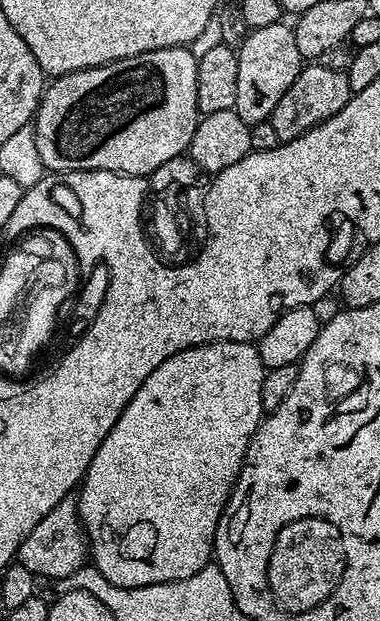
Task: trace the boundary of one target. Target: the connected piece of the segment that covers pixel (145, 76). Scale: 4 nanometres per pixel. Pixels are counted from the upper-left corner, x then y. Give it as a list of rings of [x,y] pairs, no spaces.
[[[189,46],[169,47],[168,49],[152,49],[148,53],[136,53],[136,57],[124,57],[120,61],[112,61],[108,65],[100,65],[92,69],[80,69],[76,73],[68,73],[67,75],[59,75],[53,80],[54,83],[45,88],[42,93],[42,99],[38,102],[37,112],[32,120],[32,130],[34,132],[34,140],[36,141],[36,149],[40,153],[40,161],[43,168],[50,173],[61,173],[63,171],[119,171],[122,175],[140,175],[148,177],[157,169],[158,166],[164,165],[164,161],[172,161],[172,157],[187,154],[190,150],[190,142],[192,141],[192,133],[196,133],[196,125],[200,118],[200,112],[196,105],[196,69],[198,68],[198,57],[194,56]]]

